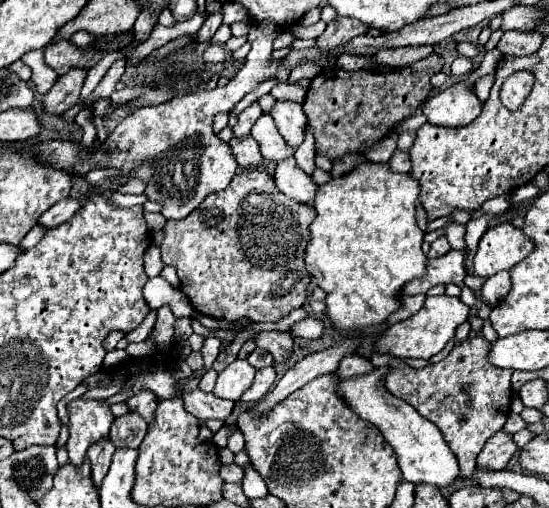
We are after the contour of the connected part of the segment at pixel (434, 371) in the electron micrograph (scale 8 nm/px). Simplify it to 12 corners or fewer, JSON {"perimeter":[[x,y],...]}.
{"perimeter":[[481,335],[393,359],[387,391],[439,427],[463,479],[509,415],[513,369]]}

